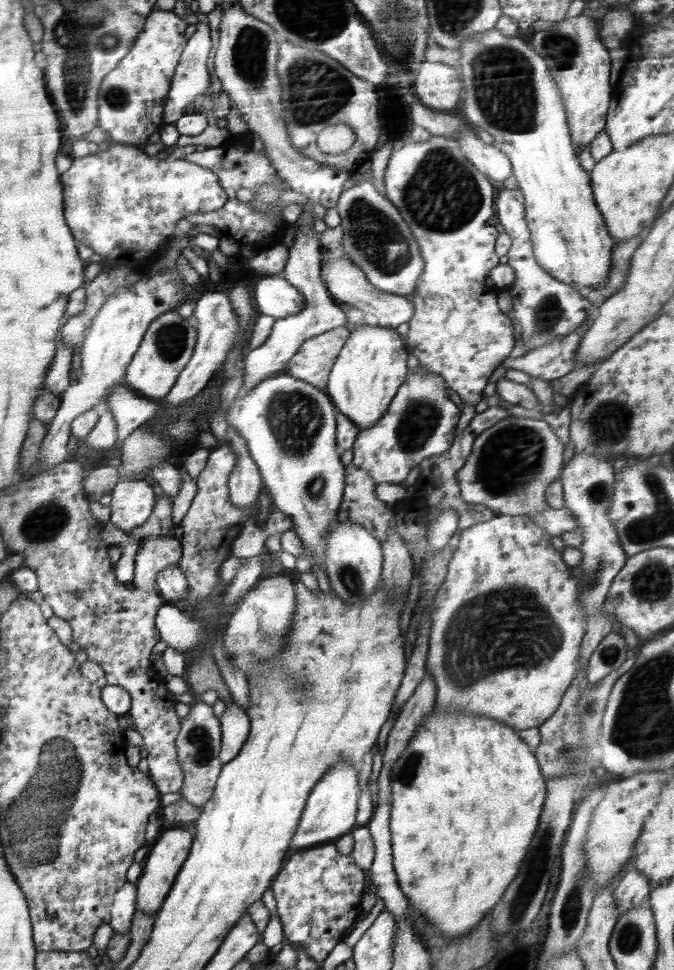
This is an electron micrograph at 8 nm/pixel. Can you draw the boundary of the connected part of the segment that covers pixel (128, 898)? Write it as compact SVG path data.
M130 882L124 884L114 894L114 904L110 906L110 922L116 934L128 934L136 910L137 887Z

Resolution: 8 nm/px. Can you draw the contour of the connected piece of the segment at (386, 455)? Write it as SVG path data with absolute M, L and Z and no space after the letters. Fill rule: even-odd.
M421 365L418 372L409 372L381 421L359 432L351 448L354 454L352 463L373 476L372 485L400 483L418 462L445 453L450 448L452 440L455 440L458 418L460 410L456 410L452 400L448 400L444 379Z

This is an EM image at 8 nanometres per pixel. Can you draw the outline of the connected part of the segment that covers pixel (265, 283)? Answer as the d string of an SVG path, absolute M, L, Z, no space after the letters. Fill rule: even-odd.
M283 274L261 276L252 288L262 315L284 318L305 308L304 295Z

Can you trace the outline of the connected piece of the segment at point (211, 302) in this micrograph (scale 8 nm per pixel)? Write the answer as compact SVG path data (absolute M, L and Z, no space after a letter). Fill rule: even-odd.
M221 291L203 292L200 299L193 303L193 307L192 317L198 323L197 348L194 349L192 360L189 361L189 364L185 366L185 369L177 378L172 392L161 400L166 409L174 409L184 405L184 402L197 396L200 390L209 384L216 370L223 365L239 327L229 295L226 293Z

